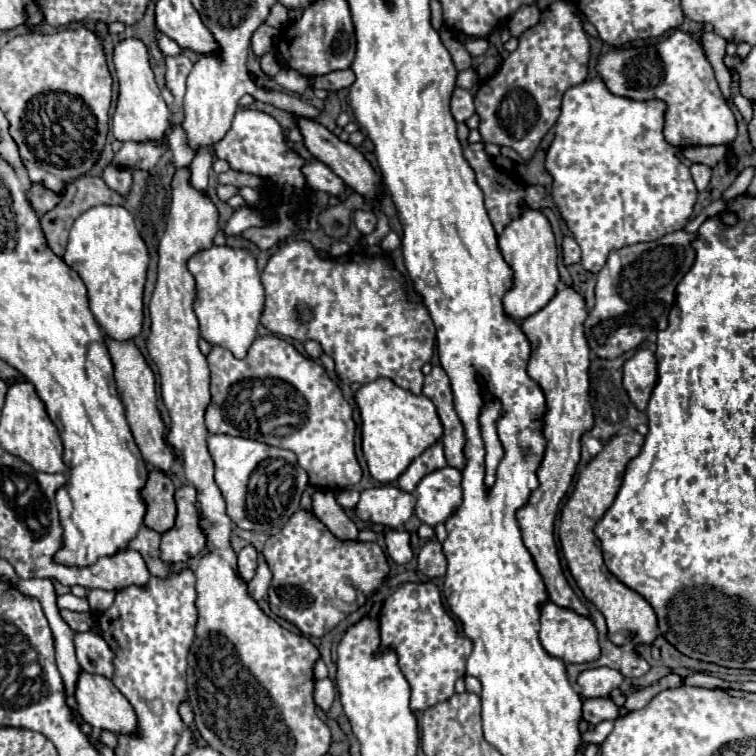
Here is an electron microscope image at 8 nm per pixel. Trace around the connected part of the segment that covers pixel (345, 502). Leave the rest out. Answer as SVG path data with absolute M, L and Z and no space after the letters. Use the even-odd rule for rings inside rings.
M344 490L344 492L340 492L338 496L336 496L336 502L342 506L342 508L354 508L356 504L358 504L358 498L360 498L360 492L356 492L356 490Z

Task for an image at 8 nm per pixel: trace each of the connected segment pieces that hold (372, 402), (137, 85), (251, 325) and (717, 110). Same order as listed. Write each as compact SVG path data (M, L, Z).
M388 378L364 384L356 392L356 404L362 416L362 450L372 478L382 484L396 482L412 460L442 436L442 422L434 404L424 394L416 396Z
M126 38L114 48L114 66L118 74L120 94L112 118L112 134L120 142L160 142L170 126L170 110L154 82L154 72L148 64L148 52L142 40Z
M210 246L208 250L198 250L188 260L188 270L196 280L194 312L200 322L202 338L212 346L230 350L236 358L244 358L252 340L258 336L256 328L260 312L264 310L264 288L254 256L244 248Z
M682 30L652 46L612 48L598 58L596 72L614 96L638 102L662 100L666 104L664 138L676 148L720 146L736 138L736 118L722 98L712 66L700 44Z

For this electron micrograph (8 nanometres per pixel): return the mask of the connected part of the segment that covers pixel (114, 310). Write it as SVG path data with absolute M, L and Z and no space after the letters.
M94 206L78 216L70 230L68 246L64 252L64 262L78 272L82 282L88 290L88 302L90 310L96 318L96 322L104 328L104 332L114 340L130 340L142 330L142 318L144 318L144 306L142 306L142 292L146 282L146 270L148 270L148 250L144 240L140 238L132 214L124 206Z

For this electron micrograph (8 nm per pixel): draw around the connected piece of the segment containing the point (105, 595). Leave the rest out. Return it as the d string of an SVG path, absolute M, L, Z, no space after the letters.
M90 590L87 595L90 611L93 613L103 612L113 604L115 596L115 591Z

